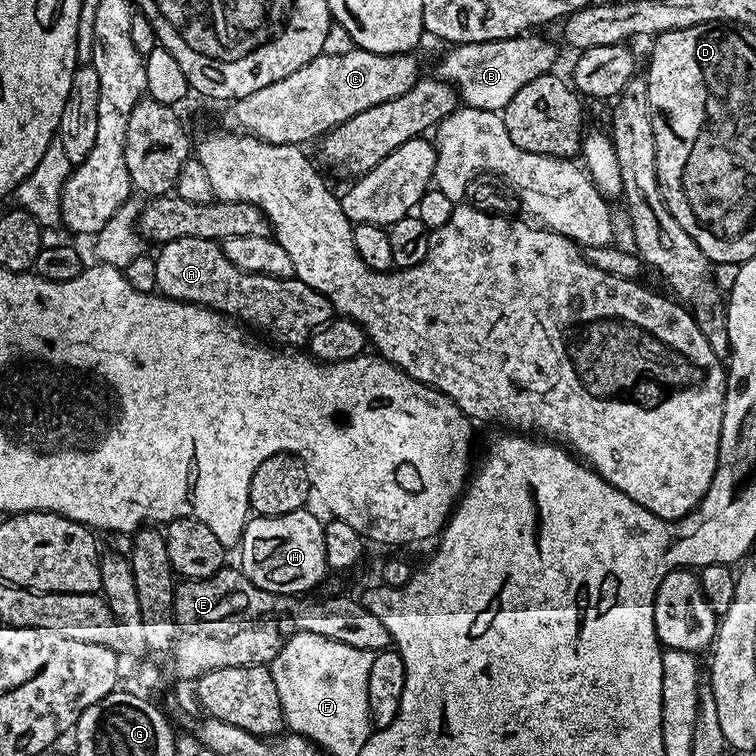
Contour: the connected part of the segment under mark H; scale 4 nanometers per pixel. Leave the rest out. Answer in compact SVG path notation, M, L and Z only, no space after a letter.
M309 510L291 512L281 516L253 515L240 537L239 567L262 590L276 596L308 594L312 587L329 571L326 562L326 538L323 519L319 520Z

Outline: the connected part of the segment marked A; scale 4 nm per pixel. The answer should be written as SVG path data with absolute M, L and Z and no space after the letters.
M174 238L174 242L159 245L155 258L158 266L156 292L159 295L187 304L202 304L205 308L235 318L257 333L269 332L273 345L303 345L317 328L333 319L332 303L318 294L318 290L295 278L275 280L272 276L238 270L238 266L226 258L223 247L217 241Z

